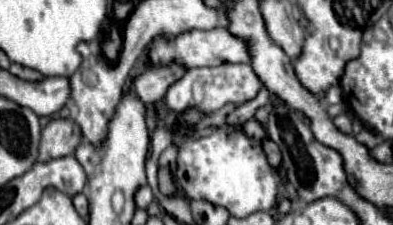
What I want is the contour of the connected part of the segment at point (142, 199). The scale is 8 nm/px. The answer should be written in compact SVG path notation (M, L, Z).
M146 184L146 186L140 186L138 190L136 190L136 196L134 196L134 202L136 202L136 206L138 208L148 208L148 204L154 200L154 194L152 194L152 188Z

